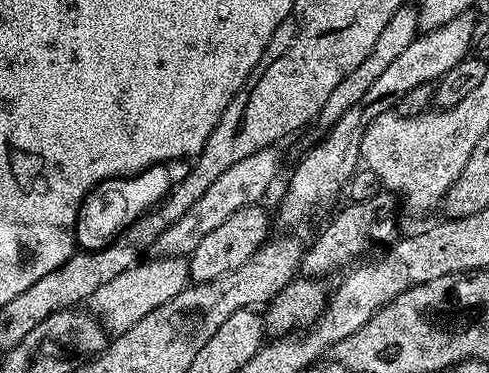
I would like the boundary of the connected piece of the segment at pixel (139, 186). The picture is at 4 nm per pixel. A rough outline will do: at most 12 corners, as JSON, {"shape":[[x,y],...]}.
{"shape":[[165,164],[98,183],[75,227],[83,250],[106,247],[174,184]]}

